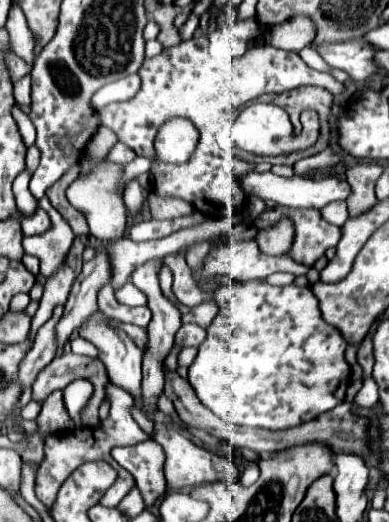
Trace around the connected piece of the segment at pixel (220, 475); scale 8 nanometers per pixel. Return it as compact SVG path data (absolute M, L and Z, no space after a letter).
M159 427L153 435L153 439L165 449L167 461L165 461L165 479L171 489L183 489L183 487L195 487L201 483L211 483L211 481L239 481L239 469L235 461L229 455L221 453L211 453L203 447L197 447L175 427Z

